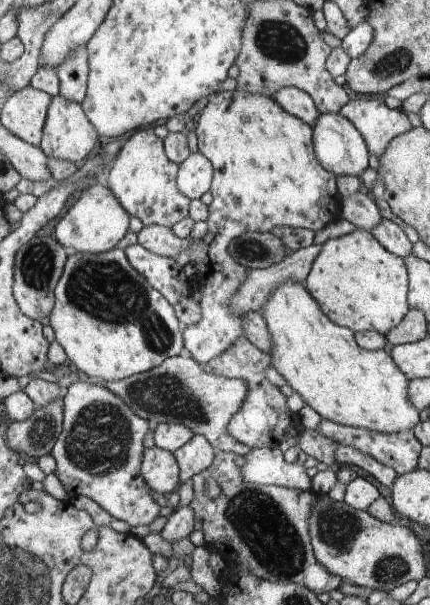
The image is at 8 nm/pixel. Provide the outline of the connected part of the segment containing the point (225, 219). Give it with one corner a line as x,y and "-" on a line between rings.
241,88
223,90
213,94
208,104
200,112
195,129
198,149
215,166
211,186
213,197
210,206
208,230
199,240
189,241
190,268
197,275
195,283
202,293
202,320
198,324
183,328
185,354
191,355
201,365
224,354
244,335
244,315
235,316
230,311
233,294
243,286
248,269
243,267
229,252
229,243
247,232
271,232
278,225
303,227
311,231
321,231
325,225
342,218
343,198
337,189
337,177
325,169
317,157
314,146
314,129
304,119
291,115
272,97
251,94

